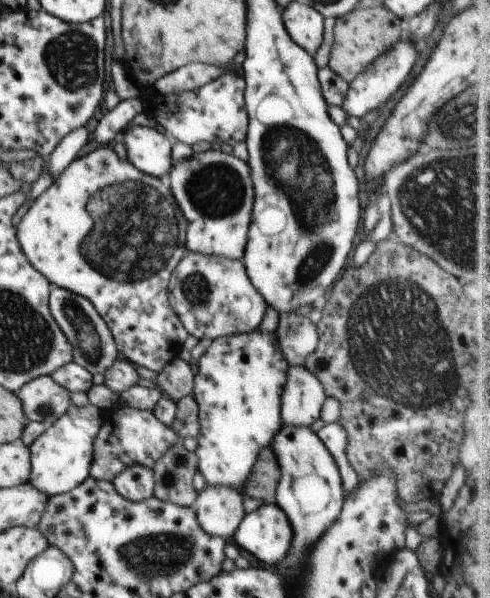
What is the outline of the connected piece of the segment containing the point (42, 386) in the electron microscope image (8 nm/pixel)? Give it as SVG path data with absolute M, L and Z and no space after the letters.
M51 375L34 378L24 384L17 395L29 421L51 426L71 408L71 392L57 384Z

